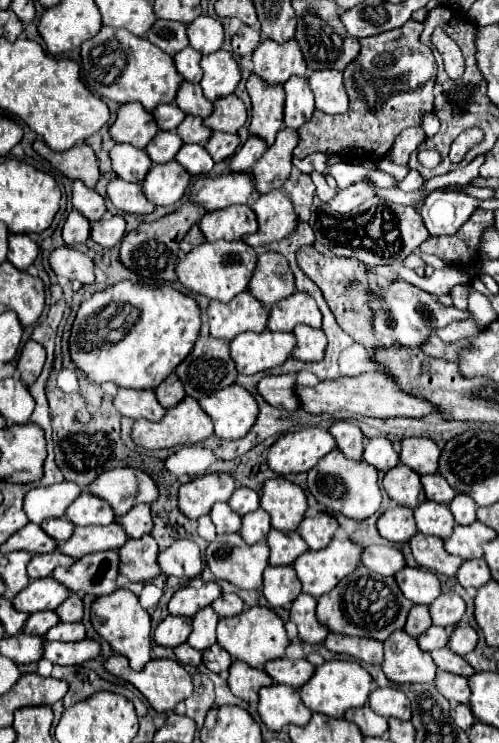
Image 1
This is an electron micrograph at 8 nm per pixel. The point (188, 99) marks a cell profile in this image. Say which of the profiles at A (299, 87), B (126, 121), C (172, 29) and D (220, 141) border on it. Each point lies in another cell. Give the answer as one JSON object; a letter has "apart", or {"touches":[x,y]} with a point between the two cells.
{"A":"apart","B":"apart","C":"apart","D":"apart"}

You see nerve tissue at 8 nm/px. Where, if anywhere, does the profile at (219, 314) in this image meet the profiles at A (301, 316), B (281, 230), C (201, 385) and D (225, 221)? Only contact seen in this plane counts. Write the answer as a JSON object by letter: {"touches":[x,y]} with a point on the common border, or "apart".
{"A":{"touches":[267,318]},"B":"apart","C":{"touches":[217,337]},"D":"apart"}

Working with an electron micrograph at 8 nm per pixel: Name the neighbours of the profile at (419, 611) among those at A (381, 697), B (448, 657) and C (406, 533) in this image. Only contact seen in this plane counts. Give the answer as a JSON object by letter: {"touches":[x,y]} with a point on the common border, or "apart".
{"A":"apart","B":"apart","C":"apart"}

